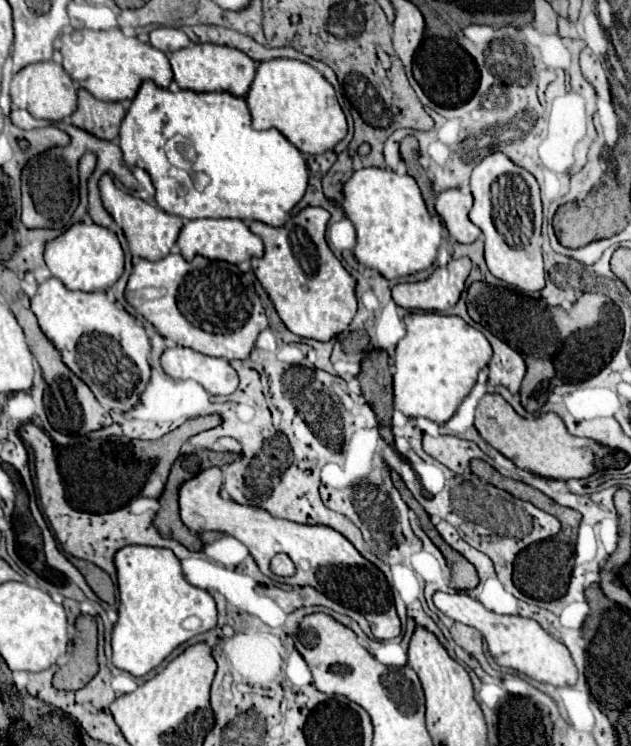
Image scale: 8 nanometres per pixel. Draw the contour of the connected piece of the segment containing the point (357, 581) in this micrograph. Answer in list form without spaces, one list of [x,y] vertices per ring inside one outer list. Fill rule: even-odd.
[[[208,468],[180,486],[178,490],[180,518],[192,532],[218,530],[238,538],[250,550],[258,568],[266,576],[292,586],[306,586],[306,584],[314,586],[318,588],[318,592],[326,594],[330,600],[340,602],[346,608],[358,610],[370,622],[372,634],[378,640],[396,638],[400,634],[402,626],[394,610],[394,598],[384,574],[372,562],[368,562],[348,538],[344,538],[340,532],[328,526],[320,526],[320,524],[310,526],[310,524],[280,520],[280,518],[274,518],[270,512],[264,512],[264,508],[242,506],[242,504],[236,504],[234,500],[222,498],[220,476],[222,476],[220,468]],[[278,552],[290,554],[294,564],[298,564],[294,576],[280,578],[270,572],[270,560]]]

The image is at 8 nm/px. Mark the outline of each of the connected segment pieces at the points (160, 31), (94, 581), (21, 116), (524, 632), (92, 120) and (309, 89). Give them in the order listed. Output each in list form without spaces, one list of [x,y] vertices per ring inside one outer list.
[[[154,28],[150,32],[150,44],[162,52],[174,52],[188,46],[188,36],[176,28]]]
[[[72,558],[72,564],[82,572],[88,586],[94,590],[94,594],[102,602],[114,604],[114,584],[112,584],[112,580],[110,580],[110,576],[106,572],[102,572],[98,566],[94,566],[90,562],[84,562],[84,560],[74,560]]]
[[[12,108],[10,112],[10,120],[18,126],[18,128],[40,128],[42,120],[36,120],[28,114],[28,110],[20,110],[20,108]]]
[[[436,592],[434,604],[448,618],[480,630],[488,642],[488,650],[496,664],[518,670],[538,682],[546,682],[554,686],[574,686],[576,684],[576,666],[572,662],[568,648],[556,638],[552,638],[538,622],[530,618],[522,618],[522,616],[500,616],[496,612],[490,612],[478,600],[470,598],[466,592],[454,592],[454,594]]]
[[[84,88],[78,90],[78,108],[70,116],[70,122],[102,140],[114,140],[118,136],[120,120],[124,118],[124,106],[120,102],[96,100]]]
[[[282,58],[260,62],[246,102],[256,130],[280,130],[302,154],[324,154],[346,136],[346,118],[334,88],[306,62]]]

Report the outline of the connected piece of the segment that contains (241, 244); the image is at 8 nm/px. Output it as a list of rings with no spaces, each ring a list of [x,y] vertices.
[[[188,220],[178,236],[178,246],[182,256],[190,262],[196,254],[210,258],[210,260],[224,260],[230,264],[242,264],[244,260],[250,260],[254,256],[262,256],[264,254],[264,244],[260,240],[260,236],[252,234],[248,230],[248,226],[242,220]]]

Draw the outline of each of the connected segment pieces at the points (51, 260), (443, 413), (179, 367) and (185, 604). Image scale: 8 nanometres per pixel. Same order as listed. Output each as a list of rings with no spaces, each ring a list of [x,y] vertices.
[[[90,220],[76,222],[64,234],[56,236],[56,240],[50,240],[44,250],[44,260],[52,276],[62,280],[68,290],[106,290],[124,272],[124,252],[116,234]]]
[[[408,312],[404,316],[404,324],[406,336],[396,346],[393,407],[410,418],[424,416],[436,424],[444,424],[470,394],[478,372],[490,362],[490,342],[482,332],[458,316],[438,312]]]
[[[166,348],[160,356],[164,372],[178,380],[196,380],[210,394],[232,394],[238,388],[236,370],[224,358],[212,358],[192,348]]]
[[[124,546],[114,556],[120,606],[112,632],[112,664],[132,676],[144,676],[160,666],[172,650],[196,634],[216,626],[214,598],[186,582],[180,560],[168,548]]]

